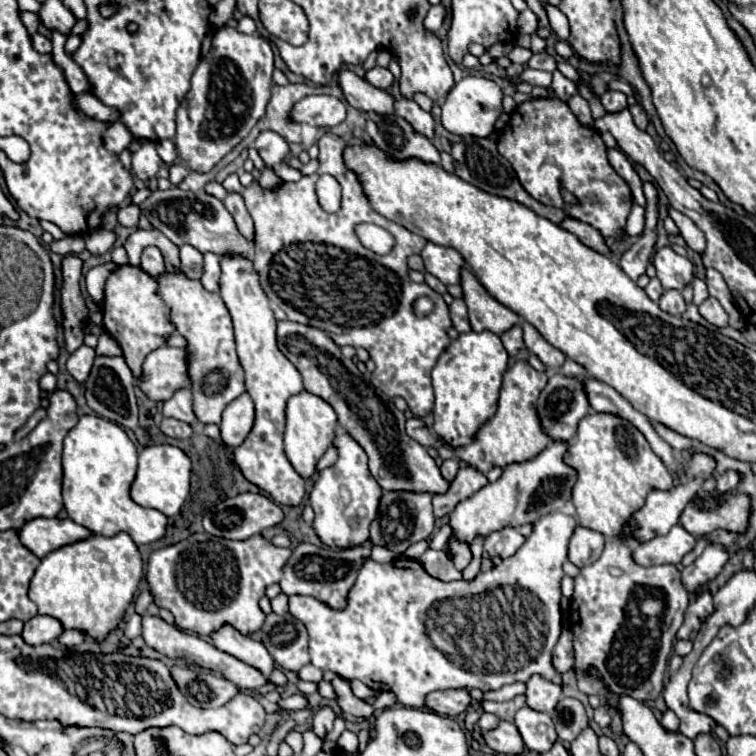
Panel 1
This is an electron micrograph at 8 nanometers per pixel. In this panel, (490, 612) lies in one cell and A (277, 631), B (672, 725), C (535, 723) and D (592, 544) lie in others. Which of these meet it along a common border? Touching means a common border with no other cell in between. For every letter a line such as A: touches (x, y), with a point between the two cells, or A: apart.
A: touches (307, 633)
B: apart
C: apart
D: touches (568, 542)

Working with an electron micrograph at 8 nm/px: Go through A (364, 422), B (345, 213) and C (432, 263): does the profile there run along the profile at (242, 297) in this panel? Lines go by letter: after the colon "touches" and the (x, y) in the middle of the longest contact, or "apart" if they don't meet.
A: touches (287, 357)
B: touches (259, 283)
C: apart

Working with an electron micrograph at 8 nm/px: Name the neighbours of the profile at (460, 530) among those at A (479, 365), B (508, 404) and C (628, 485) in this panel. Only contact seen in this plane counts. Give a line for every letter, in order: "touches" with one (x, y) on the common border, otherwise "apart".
A: apart
B: touches (528, 459)
C: touches (573, 469)

